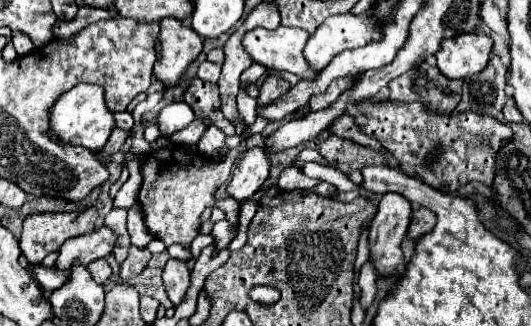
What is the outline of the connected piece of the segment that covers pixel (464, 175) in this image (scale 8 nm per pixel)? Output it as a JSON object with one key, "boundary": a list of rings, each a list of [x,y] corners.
{"boundary":[[[348,101],[346,113],[354,117],[354,123],[382,143],[382,147],[394,155],[398,169],[410,177],[418,177],[426,185],[454,195],[458,187],[468,181],[480,181],[488,187],[494,185],[494,155],[498,147],[504,147],[514,137],[510,127],[496,121],[490,115],[478,113],[454,113],[442,115],[430,111],[422,103],[394,103],[394,101]]]}

